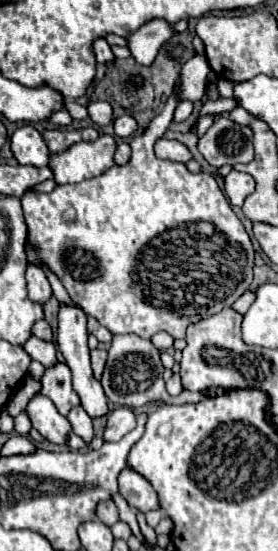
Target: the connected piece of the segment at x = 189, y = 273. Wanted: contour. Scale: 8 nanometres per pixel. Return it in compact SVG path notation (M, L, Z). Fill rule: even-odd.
M171 96L165 104L165 108L149 122L147 130L145 132L139 132L139 134L133 134L129 146L131 146L131 158L127 164L123 166L117 166L113 164L103 176L97 176L97 178L91 178L91 180L83 180L79 184L65 184L65 186L55 186L51 192L35 192L35 190L27 190L25 196L21 198L21 204L23 204L23 212L25 212L25 220L29 224L29 232L27 232L27 262L29 264L35 264L35 266L43 266L47 264L47 268L57 274L57 278L63 282L63 286L67 288L71 300L83 308L85 314L89 316L95 316L105 328L109 328L111 334L137 334L141 338L151 338L153 334L157 332L167 332L171 334L173 338L185 338L185 330L189 324L193 322L199 322L203 318L209 318L217 312L221 312L223 308L231 306L251 284L253 280L253 256L255 256L255 250L251 246L251 240L243 228L243 224L239 222L239 218L235 216L235 212L231 210L231 204L227 202L227 198L223 196L223 192L219 190L219 184L215 182L215 178L211 174L205 174L205 172L199 172L199 174L193 174L185 168L185 164L179 164L179 162L171 162L171 160L161 160L155 156L153 152L153 144L157 138L161 138L171 120L173 120L173 110L177 106L177 100L175 96ZM67 208L73 208L75 210L75 218L71 222L65 222L63 220L63 214Z

